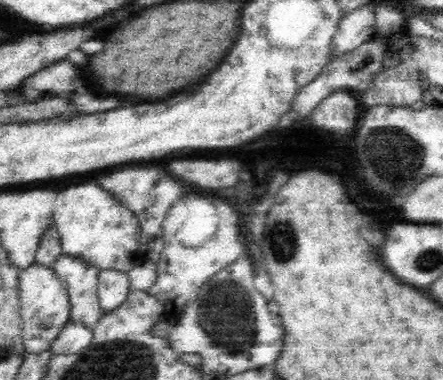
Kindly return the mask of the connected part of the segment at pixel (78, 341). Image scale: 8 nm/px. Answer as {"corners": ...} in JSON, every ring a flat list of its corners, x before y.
{"corners":[[68,317,58,328,58,335,52,339,48,351,54,354,78,353,85,349,92,339,92,331,84,323]]}

